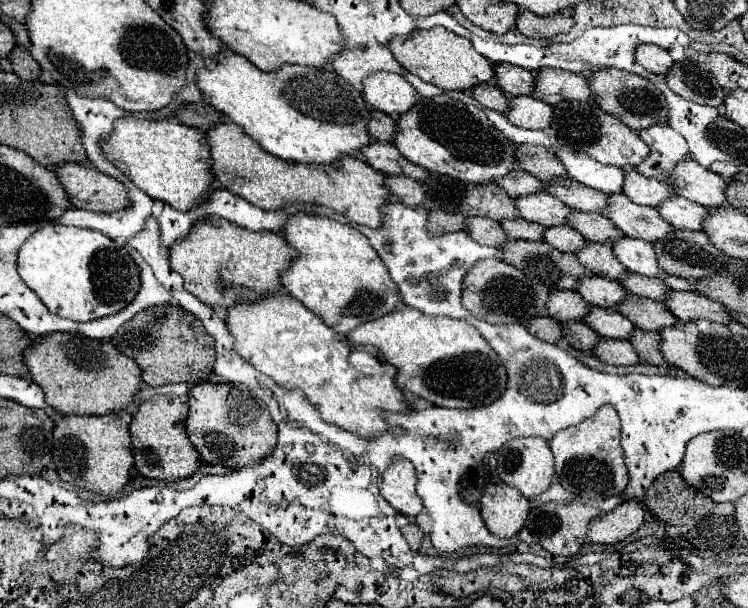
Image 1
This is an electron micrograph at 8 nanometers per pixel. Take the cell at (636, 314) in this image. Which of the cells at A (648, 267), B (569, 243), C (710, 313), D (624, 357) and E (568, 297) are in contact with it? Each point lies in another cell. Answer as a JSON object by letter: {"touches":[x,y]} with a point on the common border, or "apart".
{"A":"apart","B":"apart","C":{"touches":[670,311]},"D":"apart","E":"apart"}

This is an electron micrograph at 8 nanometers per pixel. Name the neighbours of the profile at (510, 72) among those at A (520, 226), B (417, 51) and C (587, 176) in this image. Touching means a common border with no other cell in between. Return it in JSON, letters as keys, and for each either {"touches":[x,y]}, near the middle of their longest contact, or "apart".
{"A":"apart","B":{"touches":[493,72]},"C":"apart"}

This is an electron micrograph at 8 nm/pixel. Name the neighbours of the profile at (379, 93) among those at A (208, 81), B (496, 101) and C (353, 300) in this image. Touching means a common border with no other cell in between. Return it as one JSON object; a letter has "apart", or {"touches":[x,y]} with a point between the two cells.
{"A":{"touches":[366,101]},"B":"apart","C":"apart"}

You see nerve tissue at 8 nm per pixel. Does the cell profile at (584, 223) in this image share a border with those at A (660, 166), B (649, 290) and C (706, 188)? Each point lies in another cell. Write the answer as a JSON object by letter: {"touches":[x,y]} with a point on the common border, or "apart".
{"A":"apart","B":"apart","C":"apart"}

